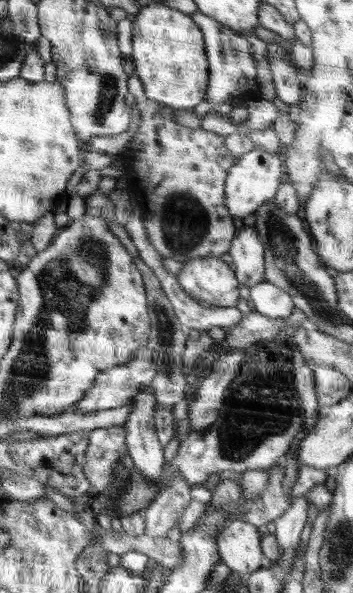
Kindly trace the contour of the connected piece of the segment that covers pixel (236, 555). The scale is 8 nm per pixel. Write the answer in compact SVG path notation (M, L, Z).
M236 519L228 522L223 530L219 532L216 541L221 562L226 564L232 571L256 572L266 563L261 551L261 538L262 534L258 531L257 527L246 520Z

